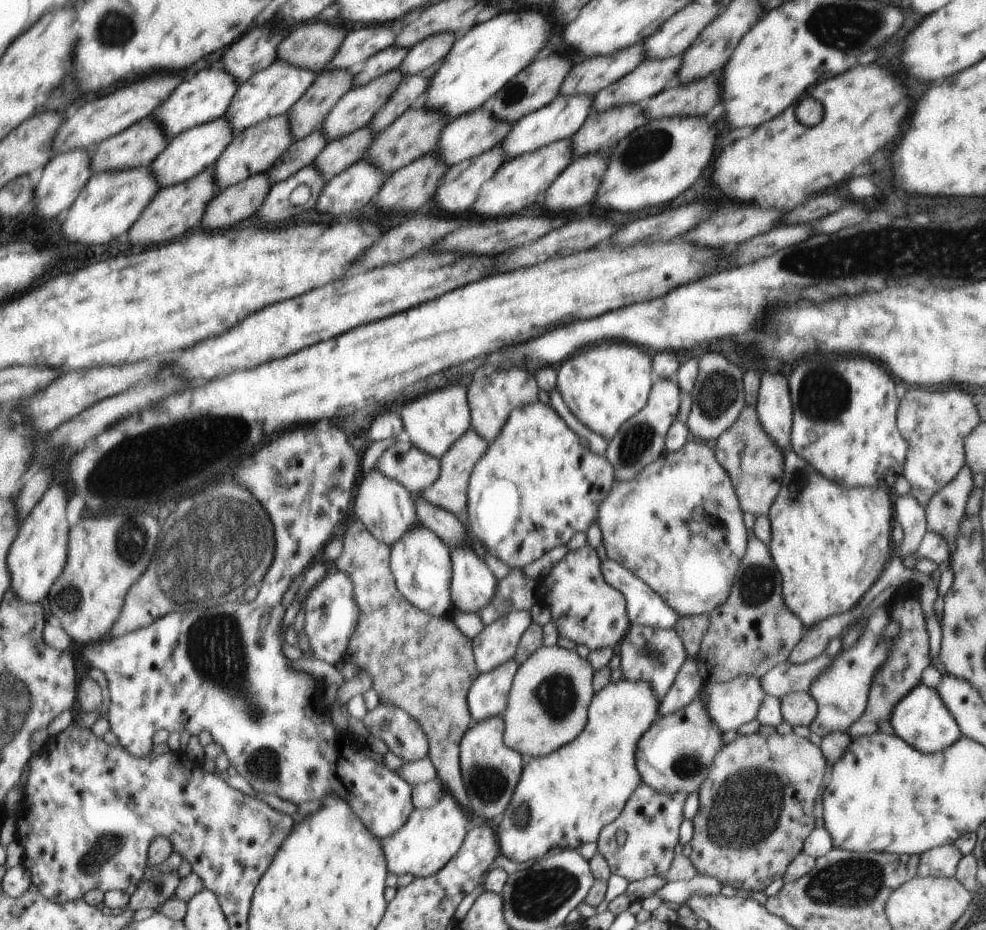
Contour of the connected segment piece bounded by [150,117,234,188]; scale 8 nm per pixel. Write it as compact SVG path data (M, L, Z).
M220 117L182 131L171 139L166 148L157 156L157 160L150 166L151 171L155 179L161 184L161 188L190 181L197 174L215 164L218 157L225 152L230 142L233 141L233 137L233 126L226 117Z

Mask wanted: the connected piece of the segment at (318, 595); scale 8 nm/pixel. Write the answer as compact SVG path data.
M332 570L306 594L303 600L306 609L304 633L309 640L313 658L332 665L344 661L348 640L358 624L359 608L354 600L352 582L348 574Z

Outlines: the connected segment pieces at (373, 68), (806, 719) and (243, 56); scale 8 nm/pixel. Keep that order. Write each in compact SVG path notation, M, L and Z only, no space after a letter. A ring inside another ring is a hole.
M392 45L373 54L364 64L353 71L355 78L353 86L365 85L387 72L398 69L409 50L406 47Z
M798 691L781 699L781 714L784 722L790 726L807 726L814 721L818 713L816 700L809 692Z
M276 26L254 28L246 38L241 38L225 51L222 56L224 68L238 84L242 84L277 59L279 44L286 37L287 32Z

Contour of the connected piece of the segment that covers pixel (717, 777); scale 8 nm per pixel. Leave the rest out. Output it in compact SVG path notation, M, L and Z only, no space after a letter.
M760 733L750 734L750 736L740 736L723 746L718 750L718 754L714 756L710 764L710 770L698 790L700 796L700 808L693 821L693 838L690 844L692 845L692 852L689 856L692 866L694 866L697 876L710 876L716 878L721 886L731 886L735 889L765 890L772 882L781 879L785 876L788 866L794 861L796 856L799 856L803 851L803 845L806 838L815 830L815 816L814 806L816 804L816 797L821 794L829 775L829 764L822 754L821 748L812 744L807 738L800 738L796 734L791 733L782 735L779 733L772 734L772 736L762 736Z

